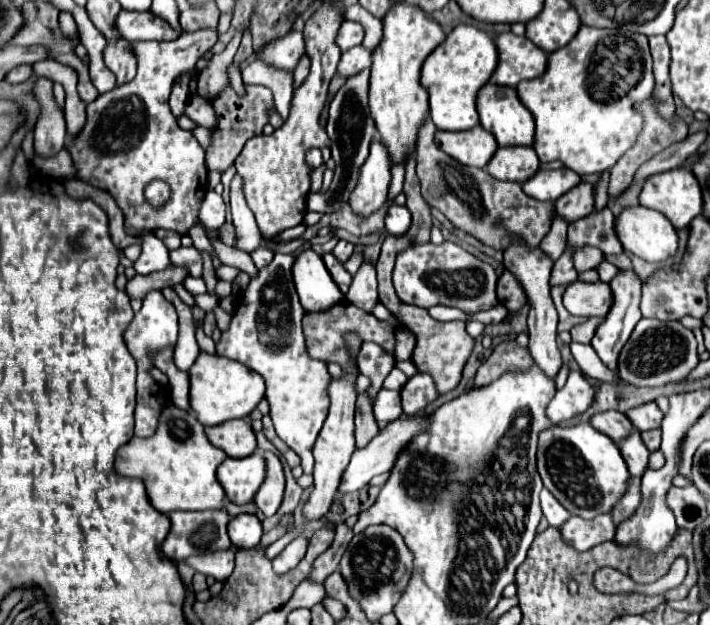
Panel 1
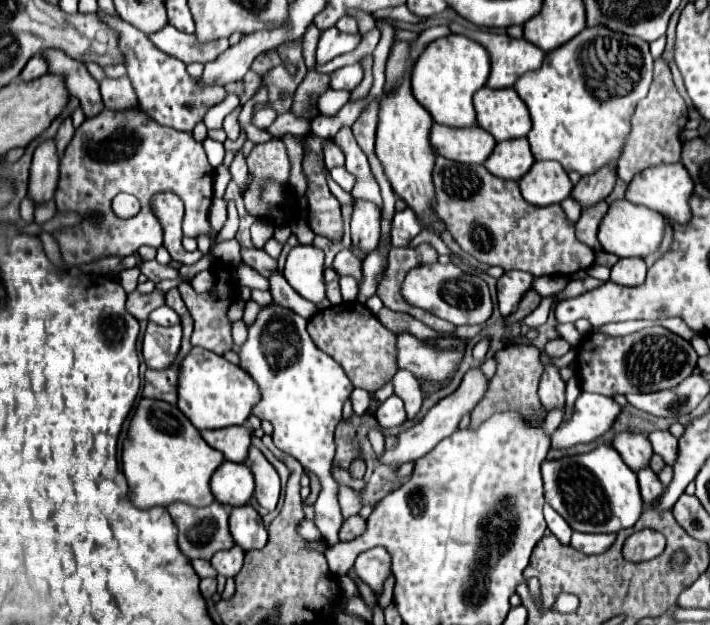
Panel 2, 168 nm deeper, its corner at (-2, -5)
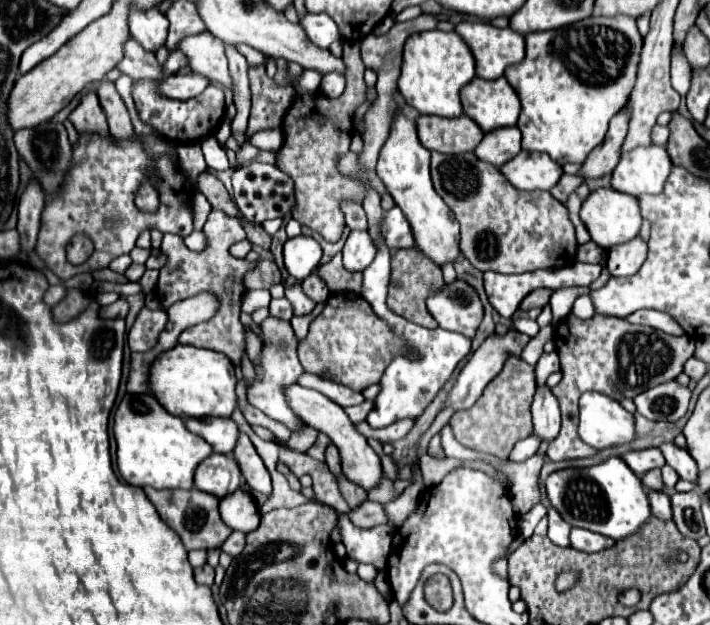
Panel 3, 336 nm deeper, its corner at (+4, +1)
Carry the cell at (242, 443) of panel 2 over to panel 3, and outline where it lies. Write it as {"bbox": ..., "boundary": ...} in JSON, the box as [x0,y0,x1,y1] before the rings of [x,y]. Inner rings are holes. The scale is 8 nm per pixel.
{"bbox":[186,418,238,454],"boundary":[[[188,418],[186,428],[210,442],[214,452],[220,454],[230,454],[238,442],[238,426],[232,418]]]}

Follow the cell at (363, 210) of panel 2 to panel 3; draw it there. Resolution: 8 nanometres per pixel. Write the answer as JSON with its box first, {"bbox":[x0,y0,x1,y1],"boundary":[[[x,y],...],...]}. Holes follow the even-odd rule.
{"bbox":[344,230,376,272],"boundary":[[[352,230],[344,244],[344,266],[352,272],[364,270],[376,256],[376,246],[366,230]]]}

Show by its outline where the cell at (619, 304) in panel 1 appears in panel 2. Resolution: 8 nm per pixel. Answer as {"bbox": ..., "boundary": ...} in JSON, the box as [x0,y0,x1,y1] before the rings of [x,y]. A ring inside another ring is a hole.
{"bbox":[610,258,646,286],"boundary":[[[620,258],[614,268],[610,280],[622,286],[640,286],[646,278],[646,264],[642,258]]]}

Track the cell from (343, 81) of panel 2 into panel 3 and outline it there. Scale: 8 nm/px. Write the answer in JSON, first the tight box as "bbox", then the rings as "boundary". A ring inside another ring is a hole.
{"bbox":[320,72,346,98],"boundary":[[[328,72],[324,74],[322,78],[322,84],[320,84],[320,92],[328,98],[338,98],[342,92],[344,92],[344,86],[346,86],[346,80],[344,80],[344,74],[340,72]]]}

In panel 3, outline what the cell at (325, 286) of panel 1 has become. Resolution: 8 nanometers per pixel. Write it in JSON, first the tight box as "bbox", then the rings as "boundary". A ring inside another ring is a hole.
{"bbox":[284,236,322,282],"boundary":[[[296,236],[284,244],[284,266],[292,278],[298,282],[308,278],[322,258],[322,248],[314,238]]]}

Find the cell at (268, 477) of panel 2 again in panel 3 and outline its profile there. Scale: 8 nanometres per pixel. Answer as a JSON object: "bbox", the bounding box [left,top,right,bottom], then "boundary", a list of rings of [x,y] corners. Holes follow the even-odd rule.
{"bbox":[234,434,272,496],"boundary":[[[240,434],[238,444],[234,448],[234,458],[242,470],[242,476],[246,478],[246,484],[250,486],[250,490],[260,492],[264,496],[270,496],[272,492],[272,482],[270,482],[270,474],[262,462],[262,458],[258,456],[254,444],[250,442],[250,438],[246,434]]]}

